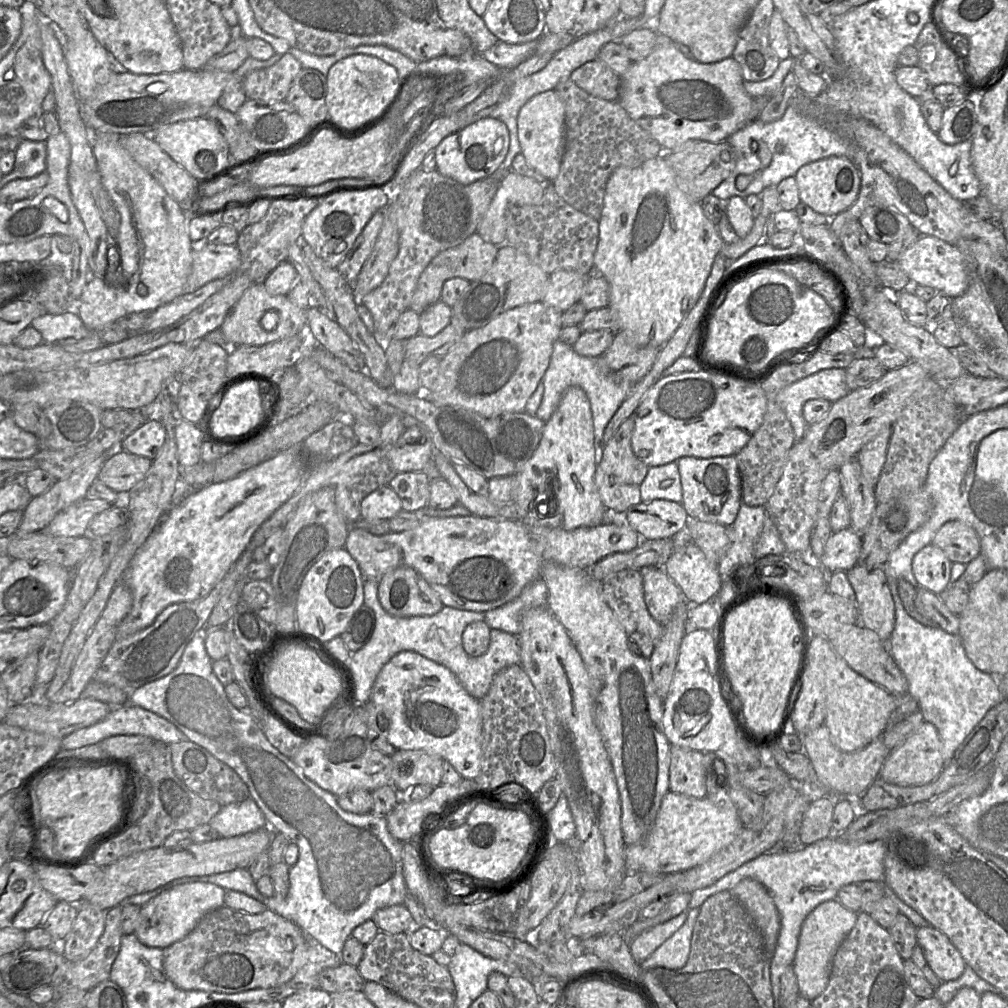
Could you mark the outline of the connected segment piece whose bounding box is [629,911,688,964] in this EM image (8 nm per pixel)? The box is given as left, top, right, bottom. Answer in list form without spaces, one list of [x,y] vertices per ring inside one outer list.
[[[687,911],[681,912],[670,920],[656,925],[634,938],[629,944],[634,960],[641,964],[648,958],[664,941],[675,933],[676,928],[687,916],[687,913]]]

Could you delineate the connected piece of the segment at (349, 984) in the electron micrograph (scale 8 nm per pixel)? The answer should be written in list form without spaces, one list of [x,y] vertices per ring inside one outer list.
[[[346,963],[325,969],[319,976],[319,988],[331,995],[348,990],[363,990],[365,982],[357,967]]]

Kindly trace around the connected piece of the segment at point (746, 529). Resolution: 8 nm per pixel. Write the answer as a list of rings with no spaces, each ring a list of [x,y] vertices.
[[[742,503],[734,523],[731,526],[725,526],[728,528],[729,543],[718,563],[718,572],[721,580],[726,580],[739,567],[749,565],[756,560],[754,546],[762,531],[765,518],[766,511],[764,507],[752,507]]]

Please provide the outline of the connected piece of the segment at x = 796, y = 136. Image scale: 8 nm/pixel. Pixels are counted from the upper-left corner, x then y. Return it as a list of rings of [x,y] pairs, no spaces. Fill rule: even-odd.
[[[791,105],[779,120],[771,123],[755,120],[732,134],[726,141],[733,148],[736,164],[730,176],[711,193],[721,201],[735,196],[743,199],[749,195],[761,196],[765,188],[776,187],[782,180],[795,177],[804,165],[830,156],[846,156],[852,161],[851,143],[815,118],[803,116]],[[759,149],[769,150],[771,153],[771,163],[767,168],[761,167]],[[740,176],[748,176],[749,185],[744,190],[738,190],[736,187],[736,181]]]

